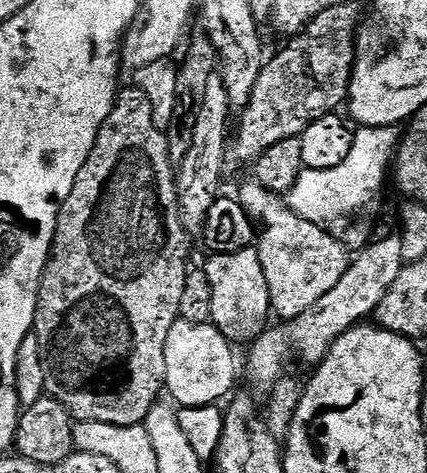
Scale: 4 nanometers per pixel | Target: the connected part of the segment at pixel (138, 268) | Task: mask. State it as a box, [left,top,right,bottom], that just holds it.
[33,88,177,426]

